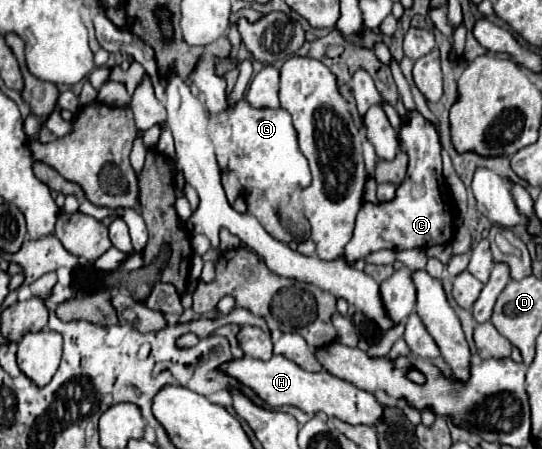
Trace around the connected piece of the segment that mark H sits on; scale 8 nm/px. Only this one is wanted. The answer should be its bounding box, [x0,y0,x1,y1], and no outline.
[221,355,383,425]

